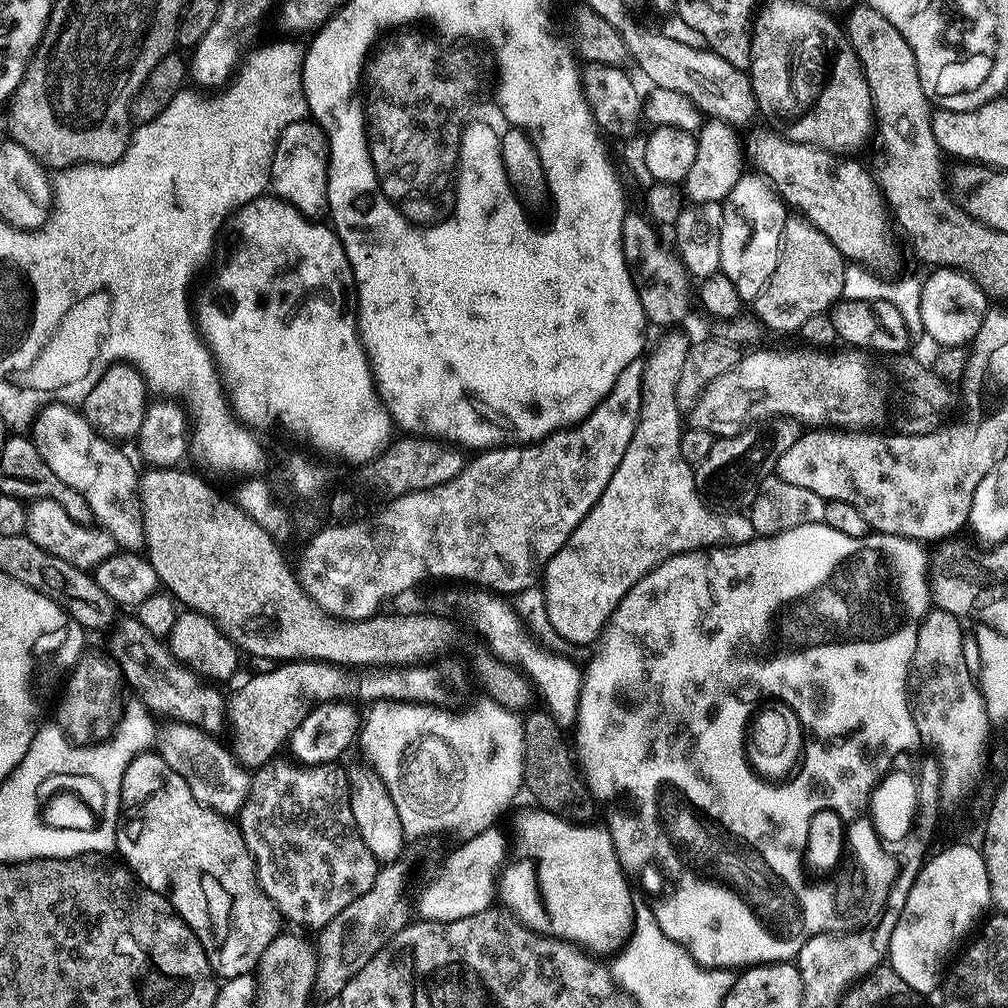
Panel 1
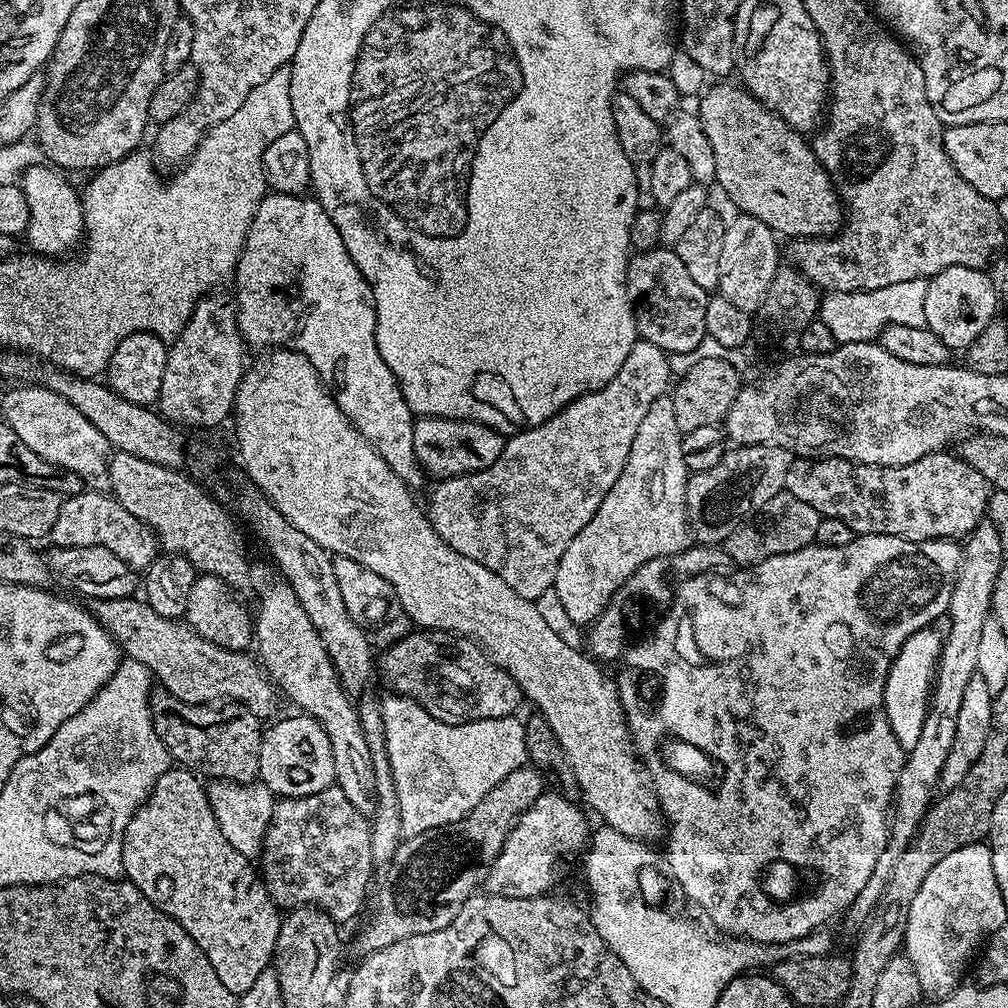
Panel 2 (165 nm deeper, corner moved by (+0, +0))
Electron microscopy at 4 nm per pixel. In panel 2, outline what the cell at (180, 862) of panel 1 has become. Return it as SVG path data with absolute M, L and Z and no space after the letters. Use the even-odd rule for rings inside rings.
M189 770L187 774L185 774L184 780L164 780L162 777L159 777L158 782L154 782L154 786L151 792L149 792L148 797L146 797L143 804L136 809L136 813L132 815L130 822L126 826L124 847L122 848L124 876L131 884L138 886L138 888L150 898L150 902L154 902L154 906L158 906L163 912L175 914L178 917L180 924L188 930L189 934L196 938L198 946L206 954L206 958L212 960L214 971L222 978L222 982L228 985L228 989L239 998L243 996L246 990L250 990L254 978L258 978L258 974L262 974L262 970L266 970L273 963L276 954L276 943L278 942L278 930L280 929L282 912L276 903L273 902L272 895L268 893L268 887L264 884L257 865L253 863L249 857L238 854L238 850L234 850L234 846L230 846L230 842L226 842L226 838L218 826L218 818L214 816L214 810L208 801L205 785L203 783L200 785L199 779L201 780L201 777L197 775L195 771ZM235 908L256 908L256 912L232 912Z

